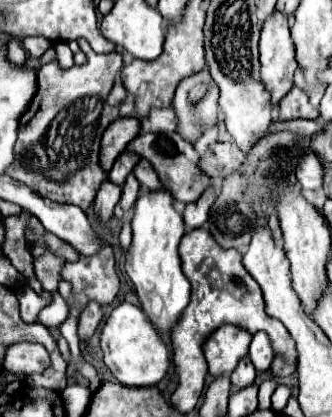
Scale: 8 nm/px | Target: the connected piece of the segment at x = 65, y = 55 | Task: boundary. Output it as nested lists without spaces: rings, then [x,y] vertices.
[[[58,41],[58,43],[54,45],[54,49],[58,51],[58,65],[60,65],[62,69],[70,69],[70,67],[74,65],[74,61],[72,61],[72,51],[70,51],[70,47],[68,47],[66,43]]]

